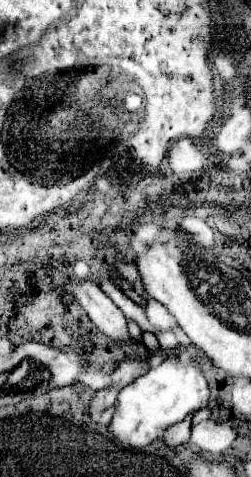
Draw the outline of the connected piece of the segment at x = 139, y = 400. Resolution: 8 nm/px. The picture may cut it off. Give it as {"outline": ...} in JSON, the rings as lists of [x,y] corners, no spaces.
{"outline":[[[174,355],[162,361],[160,365],[152,367],[142,377],[134,379],[118,393],[108,431],[122,445],[132,449],[142,449],[150,445],[162,429],[168,429],[170,425],[184,421],[186,415],[200,411],[202,407],[208,405],[208,401],[210,401],[210,391],[200,365],[194,359],[186,357],[180,359],[178,355]]]}

